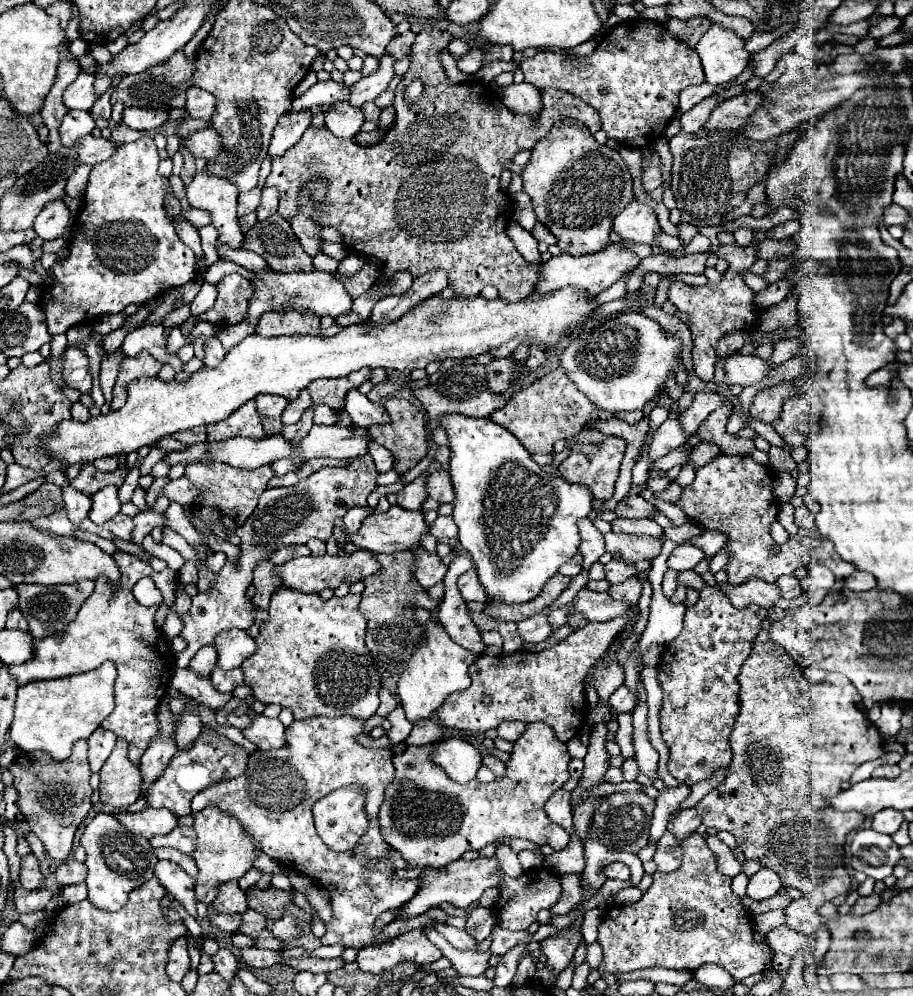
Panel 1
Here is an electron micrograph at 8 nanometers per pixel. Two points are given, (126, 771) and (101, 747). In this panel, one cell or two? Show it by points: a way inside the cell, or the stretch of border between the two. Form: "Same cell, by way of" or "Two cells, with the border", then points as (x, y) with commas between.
Two cells, with the border (99, 773), (106, 760), (110, 757), (110, 754), (114, 751), (117, 737)

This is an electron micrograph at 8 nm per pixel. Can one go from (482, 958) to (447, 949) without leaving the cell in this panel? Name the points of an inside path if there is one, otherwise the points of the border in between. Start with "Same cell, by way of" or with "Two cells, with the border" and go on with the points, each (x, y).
Same cell, by way of (473, 959)

